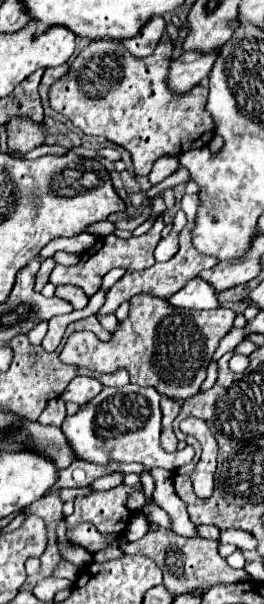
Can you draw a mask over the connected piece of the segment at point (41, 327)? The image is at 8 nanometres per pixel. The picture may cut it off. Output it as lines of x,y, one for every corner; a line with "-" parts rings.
44,322
44,324
38,324
30,334
28,334
28,342
32,344
32,346
38,346
38,344
42,344
42,338
46,336
46,332
48,332
48,322

